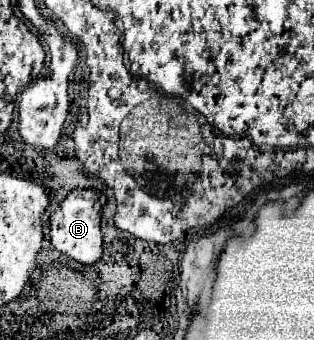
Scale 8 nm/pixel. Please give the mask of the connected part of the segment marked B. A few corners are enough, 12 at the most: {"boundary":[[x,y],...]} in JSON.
{"boundary":[[72,190],[50,216],[54,248],[82,264],[102,256],[100,210]]}

